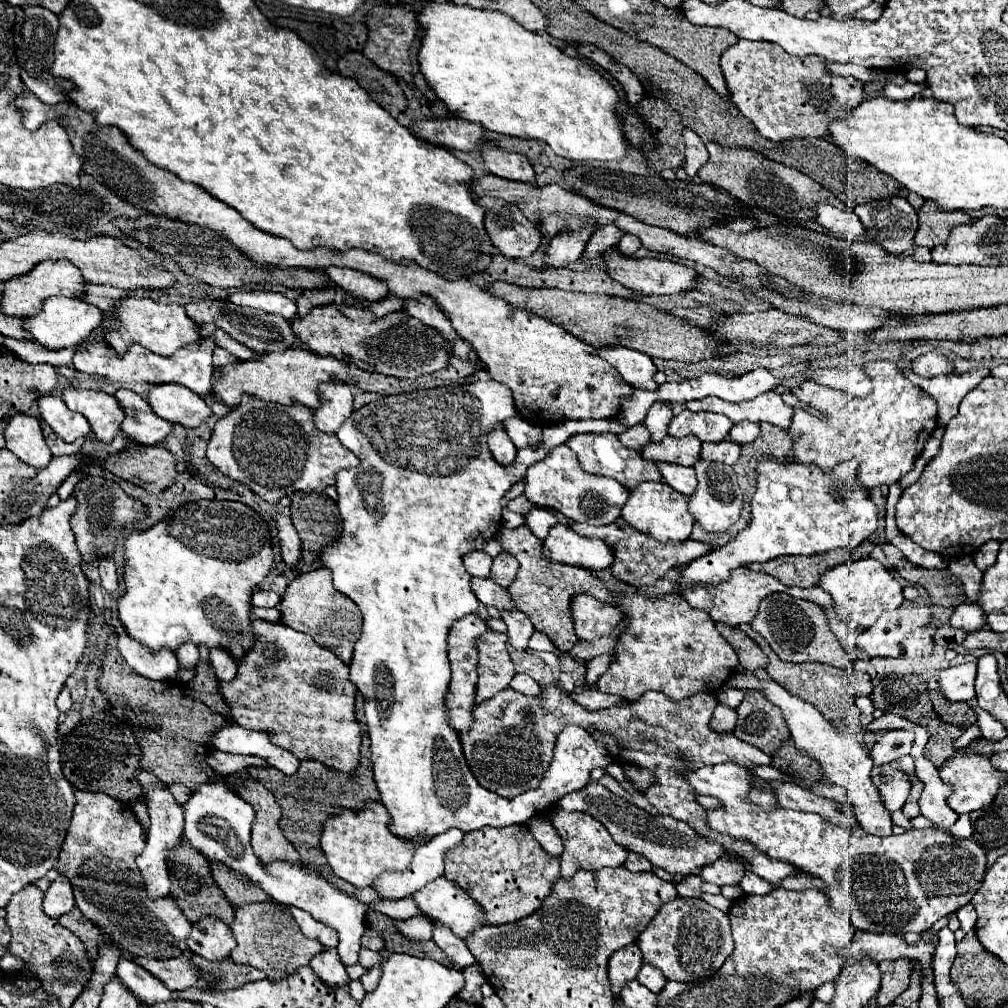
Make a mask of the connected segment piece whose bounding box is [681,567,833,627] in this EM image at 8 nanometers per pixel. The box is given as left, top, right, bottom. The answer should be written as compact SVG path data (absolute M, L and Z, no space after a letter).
M737 567L731 571L731 577L719 585L691 585L687 589L681 591L681 597L693 607L693 609L703 609L711 615L713 621L721 621L721 623L727 623L731 627L737 627L741 623L751 623L757 615L757 609L759 609L759 603L761 599L765 599L767 595L771 593L787 593L791 597L797 597L797 599L805 599L805 601L811 601L819 607L831 607L833 605L833 599L829 593L825 593L821 587L815 587L815 589L801 589L801 587L787 587L783 585L779 579L771 577L771 575L765 575L765 573L759 573L759 571L751 571L749 567Z

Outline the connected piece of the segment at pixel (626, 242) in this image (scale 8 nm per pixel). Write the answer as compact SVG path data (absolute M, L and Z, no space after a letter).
M625 233L617 247L621 249L621 253L623 253L623 255L635 255L635 251L641 247L641 241L639 241L639 237Z

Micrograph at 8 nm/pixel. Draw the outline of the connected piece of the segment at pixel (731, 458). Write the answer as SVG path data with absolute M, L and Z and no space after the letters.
M727 439L719 443L703 443L703 449L701 449L703 459L721 461L727 465L735 465L739 461L739 453L741 453L741 445Z

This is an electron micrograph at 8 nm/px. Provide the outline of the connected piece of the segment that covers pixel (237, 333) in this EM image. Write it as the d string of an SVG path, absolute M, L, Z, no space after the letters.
M201 299L197 303L189 303L185 305L185 313L187 317L191 317L195 323L213 323L219 329L223 329L225 333L229 333L235 341L239 341L241 345L257 351L257 353L269 353L269 351L285 351L289 349L295 341L297 335L291 329L291 321L287 321L281 315L271 315L259 309L251 309L251 307L231 307L227 301L217 301L217 299Z

